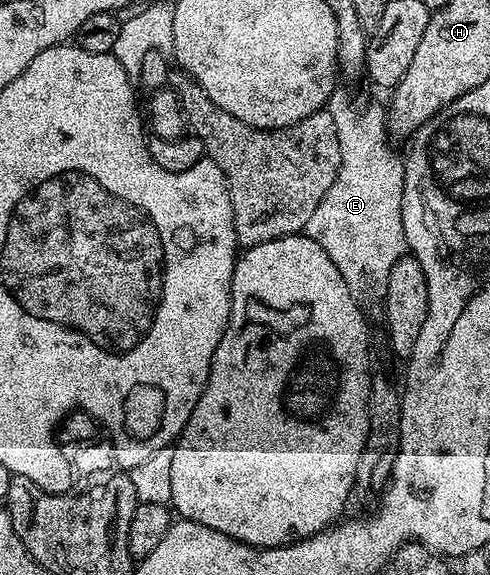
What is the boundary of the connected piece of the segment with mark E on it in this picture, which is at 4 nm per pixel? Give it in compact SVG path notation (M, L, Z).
M337 88L328 100L327 108L335 120L335 132L339 132L341 167L331 188L327 188L327 196L319 200L319 208L311 212L311 220L307 220L303 233L306 238L315 240L315 244L319 244L319 248L323 248L327 256L331 256L331 264L339 268L339 276L347 280L354 294L364 296L368 290L381 292L384 291L391 268L395 268L395 264L407 250L403 232L405 164L402 155L393 151L394 143L391 141L384 105L376 106L369 102L364 106L361 102L353 102L347 91Z

